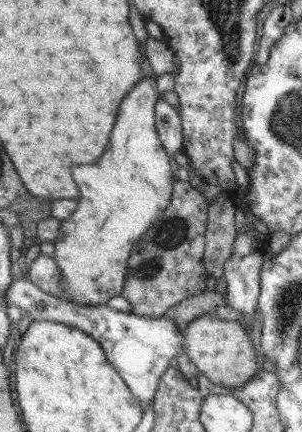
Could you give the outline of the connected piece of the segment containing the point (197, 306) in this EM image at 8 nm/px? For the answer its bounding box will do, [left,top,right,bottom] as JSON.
[165,287,227,332]

